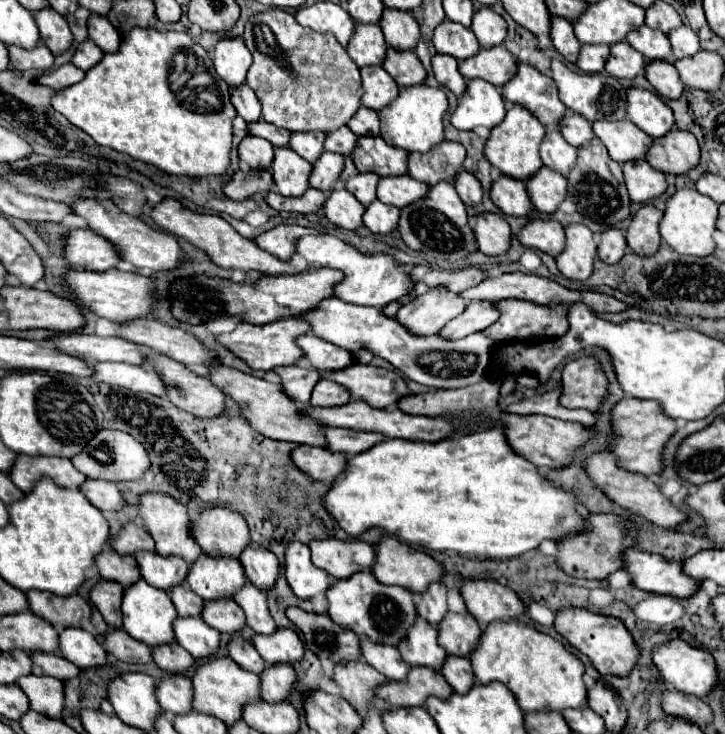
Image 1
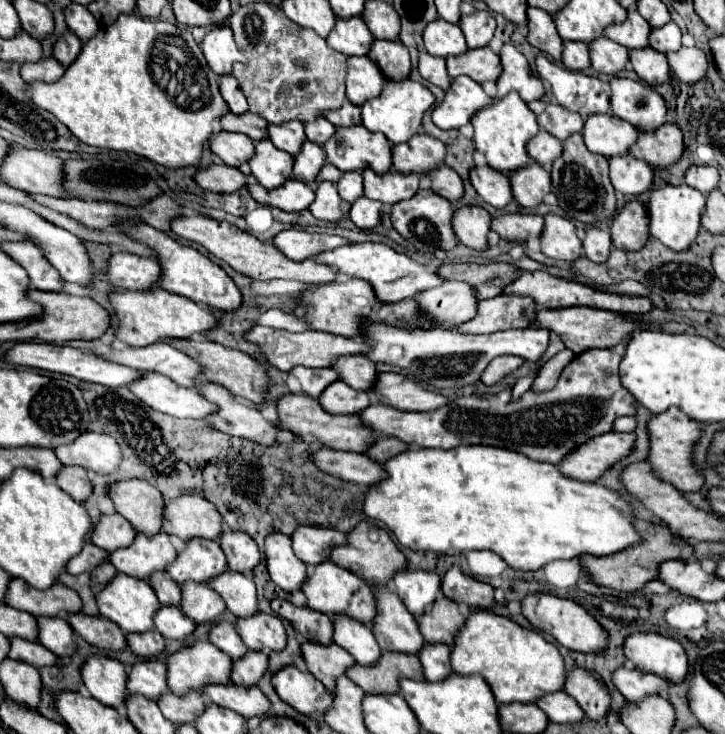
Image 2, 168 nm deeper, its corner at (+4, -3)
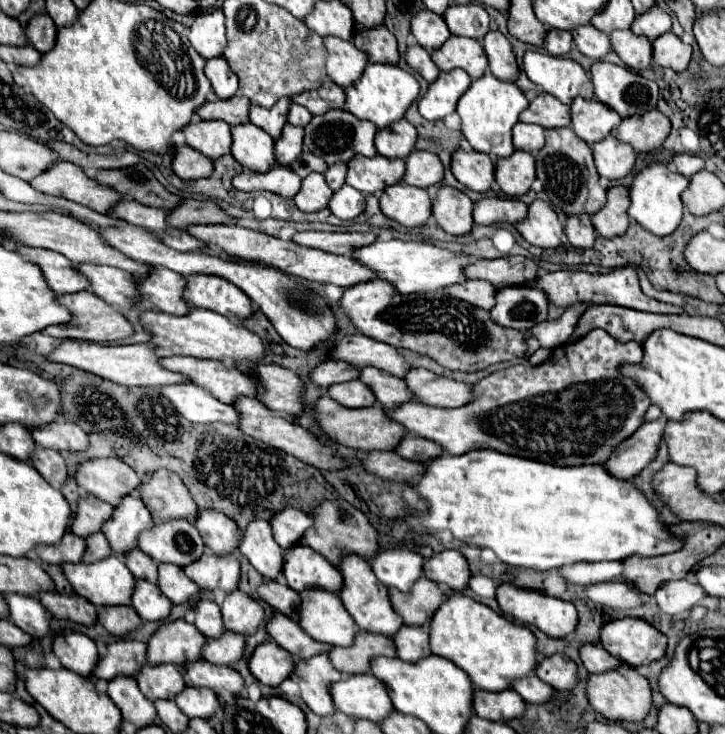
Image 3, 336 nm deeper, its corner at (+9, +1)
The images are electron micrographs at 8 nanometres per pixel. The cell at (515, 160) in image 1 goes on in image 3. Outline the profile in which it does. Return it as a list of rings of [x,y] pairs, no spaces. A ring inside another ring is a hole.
[[[485,71],[483,77],[471,81],[469,89],[461,95],[457,103],[457,115],[461,117],[461,131],[475,151],[509,157],[515,147],[511,143],[511,129],[519,121],[519,113],[529,105],[523,91],[511,81],[499,81],[491,71]]]

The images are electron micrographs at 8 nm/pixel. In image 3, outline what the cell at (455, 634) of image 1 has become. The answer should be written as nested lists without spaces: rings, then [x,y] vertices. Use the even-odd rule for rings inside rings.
[[[419,577],[411,591],[403,593],[399,589],[389,589],[389,599],[397,615],[403,617],[407,625],[427,625],[445,599],[445,593],[427,577]]]

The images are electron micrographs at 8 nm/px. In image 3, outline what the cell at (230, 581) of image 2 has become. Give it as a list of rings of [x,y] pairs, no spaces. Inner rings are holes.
[[[205,551],[195,565],[183,567],[185,575],[197,583],[201,589],[211,591],[235,591],[239,583],[239,561],[233,555],[215,555],[211,551]]]

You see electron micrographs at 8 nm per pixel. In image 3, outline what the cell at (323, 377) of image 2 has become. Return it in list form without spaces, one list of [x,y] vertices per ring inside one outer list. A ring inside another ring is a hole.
[[[325,361],[311,371],[311,379],[319,387],[331,387],[335,383],[345,383],[359,379],[359,369],[345,361]]]

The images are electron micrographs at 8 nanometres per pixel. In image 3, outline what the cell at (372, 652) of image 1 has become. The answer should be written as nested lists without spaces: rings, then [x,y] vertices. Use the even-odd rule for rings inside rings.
[[[325,589],[301,591],[301,605],[297,607],[299,627],[319,643],[351,645],[355,639],[355,623],[337,593]]]

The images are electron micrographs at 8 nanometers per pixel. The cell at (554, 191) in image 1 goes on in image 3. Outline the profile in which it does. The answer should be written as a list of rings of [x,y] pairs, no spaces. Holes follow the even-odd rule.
[[[515,151],[511,157],[499,159],[495,167],[495,181],[509,197],[521,197],[531,189],[535,179],[535,159],[527,151]]]

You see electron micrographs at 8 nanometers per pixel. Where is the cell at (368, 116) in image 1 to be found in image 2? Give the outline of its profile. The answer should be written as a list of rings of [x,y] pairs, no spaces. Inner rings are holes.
[[[346,103],[344,107],[332,111],[332,113],[324,113],[324,117],[336,125],[336,127],[354,127],[354,125],[362,125],[362,117],[360,117],[360,107]]]

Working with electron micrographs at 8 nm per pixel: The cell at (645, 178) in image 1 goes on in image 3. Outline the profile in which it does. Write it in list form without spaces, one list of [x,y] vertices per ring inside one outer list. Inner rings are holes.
[[[607,135],[603,141],[591,145],[597,173],[609,181],[629,175],[635,167],[635,149],[623,141],[617,141],[613,135]]]

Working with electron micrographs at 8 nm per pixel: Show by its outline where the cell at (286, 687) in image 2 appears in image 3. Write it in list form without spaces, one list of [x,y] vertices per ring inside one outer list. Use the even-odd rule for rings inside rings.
[[[275,641],[259,643],[247,663],[253,677],[271,687],[277,687],[283,679],[287,679],[291,675],[291,669],[295,667],[291,653],[287,653]]]

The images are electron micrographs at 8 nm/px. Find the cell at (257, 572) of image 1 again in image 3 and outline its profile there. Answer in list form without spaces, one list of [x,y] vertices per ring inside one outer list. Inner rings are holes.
[[[203,509],[197,513],[195,527],[205,543],[215,555],[229,555],[237,549],[241,529],[235,521],[227,519],[227,515],[219,513],[217,509]]]

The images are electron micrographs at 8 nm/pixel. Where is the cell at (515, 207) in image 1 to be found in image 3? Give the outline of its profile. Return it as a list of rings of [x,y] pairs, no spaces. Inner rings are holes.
[[[455,149],[451,155],[451,173],[465,187],[485,193],[495,181],[495,167],[485,153]]]

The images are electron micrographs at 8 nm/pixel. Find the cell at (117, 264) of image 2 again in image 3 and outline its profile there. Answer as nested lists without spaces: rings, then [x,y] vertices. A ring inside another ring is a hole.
[[[157,267],[149,277],[145,279],[137,277],[137,281],[139,281],[141,297],[151,301],[153,307],[157,307],[159,311],[177,317],[189,313],[189,305],[183,299],[187,285],[187,279],[183,275]]]

